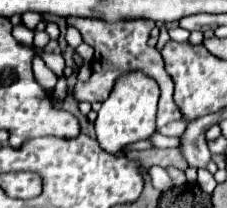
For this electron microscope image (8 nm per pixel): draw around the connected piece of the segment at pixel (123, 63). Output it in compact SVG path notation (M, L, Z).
M68 17L66 19L68 25L76 27L84 39L84 43L94 47L94 61L92 61L92 77L90 81L82 83L78 81L73 89L73 96L78 102L87 101L91 104L92 110L98 111L102 103L109 97L112 91L112 85L116 81L118 75L132 71L132 69L142 69L146 71L146 75L154 77L160 85L160 98L158 102L158 111L156 115L156 127L164 127L164 125L172 121L182 121L182 113L174 103L173 92L174 83L170 79L170 75L164 69L164 59L160 55L160 51L156 47L148 45L148 37L150 31L154 29L152 21L120 21L120 23L106 23L100 19L82 19L82 17Z

